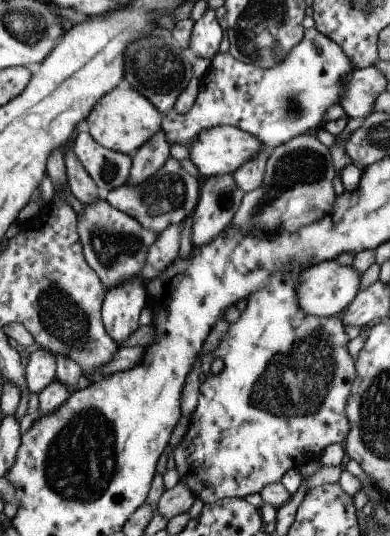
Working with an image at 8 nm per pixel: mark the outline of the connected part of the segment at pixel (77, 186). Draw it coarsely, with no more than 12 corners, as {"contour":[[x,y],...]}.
{"contour":[[72,148],[62,151],[66,184],[82,204],[101,199]]}

